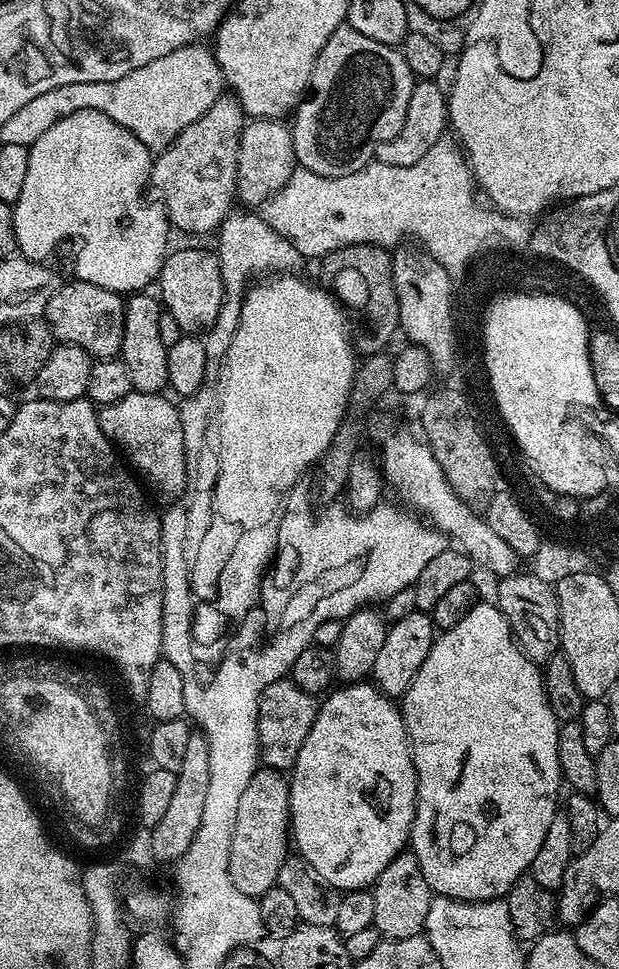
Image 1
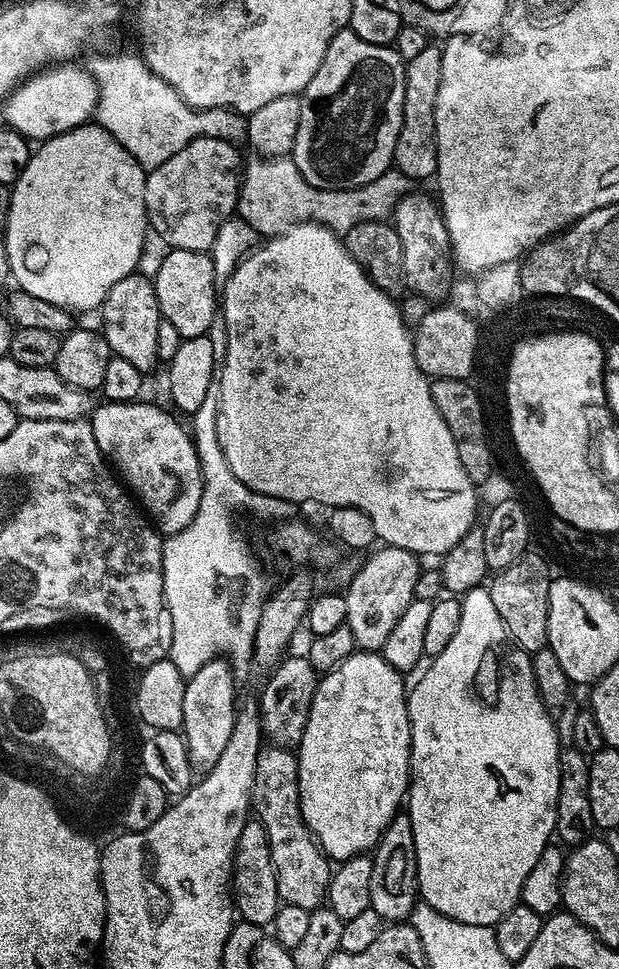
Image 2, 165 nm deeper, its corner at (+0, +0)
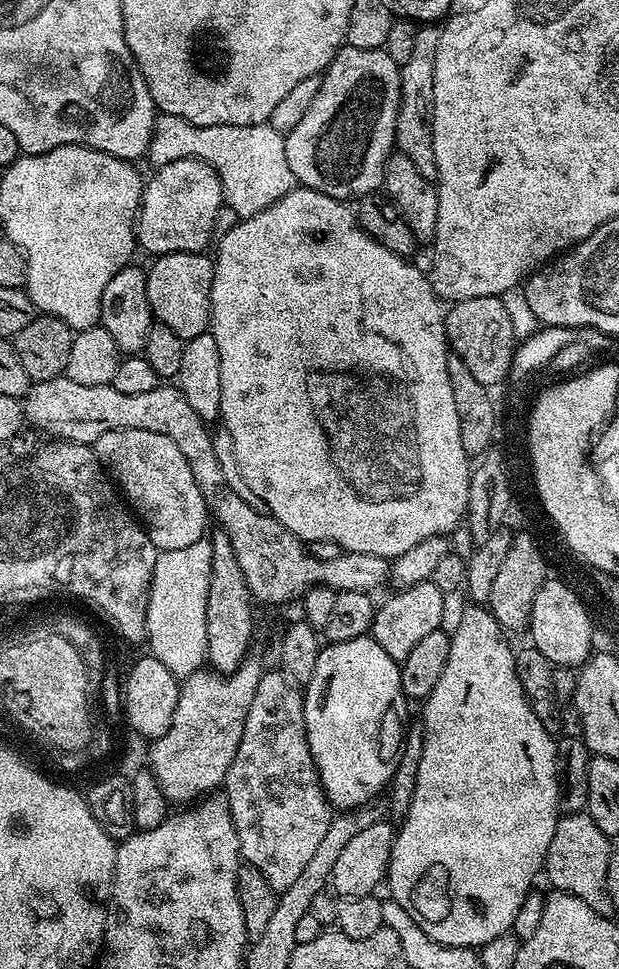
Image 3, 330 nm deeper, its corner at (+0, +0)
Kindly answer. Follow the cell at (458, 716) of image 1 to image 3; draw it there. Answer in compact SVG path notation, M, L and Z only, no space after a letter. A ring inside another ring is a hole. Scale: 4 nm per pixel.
M468 606L468 609L460 616L460 621L456 624L456 632L451 633L452 641L450 642L450 658L446 658L446 670L442 670L442 678L438 678L438 686L434 686L434 690L430 690L427 700L423 701L424 717L422 723L424 726L424 741L422 742L422 762L418 762L418 782L414 786L414 798L410 802L407 812L402 817L404 825L398 828L392 841L392 857L388 863L388 875L386 877L386 888L389 888L390 898L394 902L398 902L398 906L402 906L402 910L406 910L406 914L410 914L410 918L420 927L425 934L434 942L438 942L447 948L470 948L478 950L486 942L498 938L504 932L511 932L514 917L518 915L518 909L522 907L522 902L526 902L529 892L533 891L536 875L541 875L544 867L544 859L550 850L550 838L554 838L554 826L558 819L558 782L556 781L556 740L553 733L546 730L546 726L542 726L542 722L538 722L538 718L532 713L532 707L528 704L526 694L522 690L522 682L518 682L518 674L516 673L516 652L514 648L508 645L509 637L506 635L498 621L492 616L492 613L484 606Z

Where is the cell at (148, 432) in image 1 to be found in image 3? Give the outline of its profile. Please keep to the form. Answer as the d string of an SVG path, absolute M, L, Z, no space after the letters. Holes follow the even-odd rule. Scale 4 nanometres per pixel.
M110 430L110 434L102 434L102 438L96 440L94 451L123 499L130 502L131 511L146 525L150 542L154 542L157 550L183 550L193 542L205 539L209 531L210 513L202 498L202 490L198 490L198 482L194 482L186 454L182 454L182 450L178 450L178 446L174 446L166 434L154 434L150 430Z

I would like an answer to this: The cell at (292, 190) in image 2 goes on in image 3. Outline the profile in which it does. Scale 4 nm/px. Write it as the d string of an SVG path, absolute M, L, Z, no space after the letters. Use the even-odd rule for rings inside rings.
M161 115L152 132L152 141L146 153L146 160L152 166L169 164L175 160L201 160L210 165L218 174L220 185L224 191L224 204L239 218L253 216L278 202L287 192L297 187L297 180L290 170L290 162L286 162L286 146L284 136L274 130L271 123L255 124L254 126L194 126L177 116Z

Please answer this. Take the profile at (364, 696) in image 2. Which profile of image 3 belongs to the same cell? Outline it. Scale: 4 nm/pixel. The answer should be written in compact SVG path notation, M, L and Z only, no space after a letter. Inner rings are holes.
M371 635L350 638L350 642L325 643L318 654L318 662L314 662L314 674L310 674L302 695L306 738L328 803L333 809L347 810L375 801L375 796L391 785L396 763L400 760L400 750L404 747L404 715L410 704L402 690L400 664L390 658L390 654L386 654L386 650L382 650Z

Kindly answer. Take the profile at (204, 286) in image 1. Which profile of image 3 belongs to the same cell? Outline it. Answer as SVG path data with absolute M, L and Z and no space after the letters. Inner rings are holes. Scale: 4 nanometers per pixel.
M171 252L153 259L152 269L147 269L146 298L150 302L155 323L170 326L178 338L189 340L209 331L212 323L212 283L214 282L214 260L204 252Z

